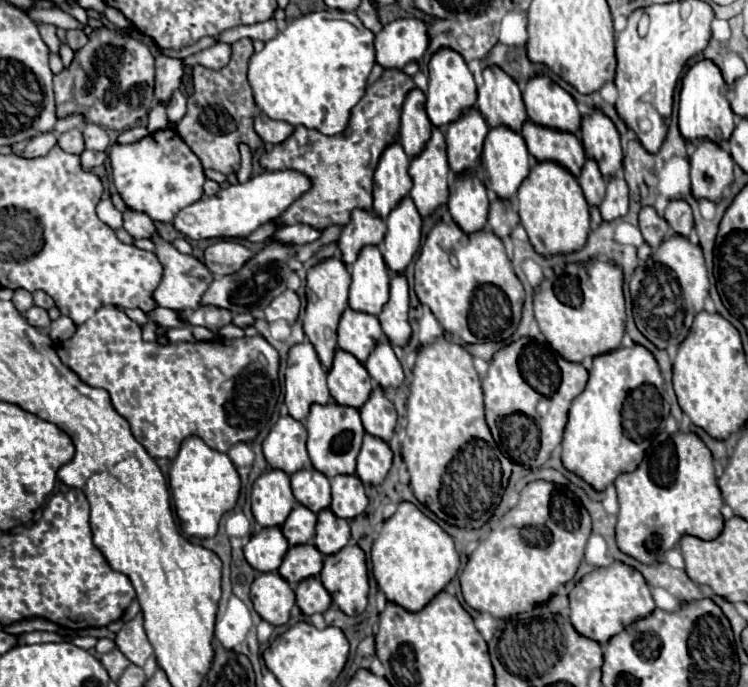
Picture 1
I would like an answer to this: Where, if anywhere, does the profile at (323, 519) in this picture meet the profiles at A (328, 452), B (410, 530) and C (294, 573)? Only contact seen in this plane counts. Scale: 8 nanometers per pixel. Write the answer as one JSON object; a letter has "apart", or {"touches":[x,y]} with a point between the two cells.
{"A":"apart","B":"apart","C":{"touches":[318,549]}}

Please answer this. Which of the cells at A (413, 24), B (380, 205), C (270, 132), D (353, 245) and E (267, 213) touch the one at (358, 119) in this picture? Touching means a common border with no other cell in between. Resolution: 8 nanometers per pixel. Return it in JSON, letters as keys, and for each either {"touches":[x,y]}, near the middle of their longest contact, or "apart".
{"A":{"touches":[393,68]},"B":{"touches":[374,172]},"C":{"touches":[286,138]},"D":{"touches":[352,210]},"E":{"touches":[300,194]}}

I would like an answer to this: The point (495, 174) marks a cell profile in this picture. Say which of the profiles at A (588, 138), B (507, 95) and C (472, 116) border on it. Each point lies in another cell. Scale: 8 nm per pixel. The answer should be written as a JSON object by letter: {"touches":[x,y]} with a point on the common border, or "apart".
{"A":"apart","B":{"touches":[506,125]},"C":{"touches":[482,147]}}

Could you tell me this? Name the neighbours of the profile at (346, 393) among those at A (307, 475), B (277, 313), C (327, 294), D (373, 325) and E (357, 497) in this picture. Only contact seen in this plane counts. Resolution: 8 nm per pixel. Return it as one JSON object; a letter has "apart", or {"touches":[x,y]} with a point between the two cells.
{"A":"apart","B":"apart","C":{"touches":[332,357]},"D":{"touches":[352,354]},"E":"apart"}

